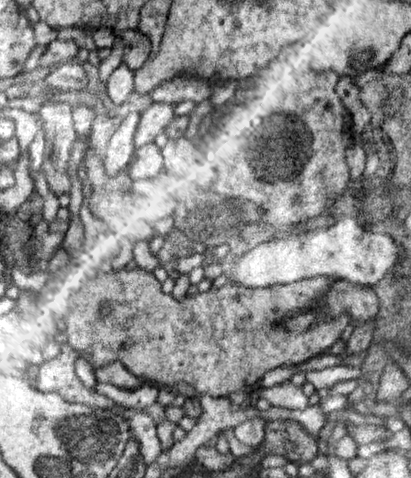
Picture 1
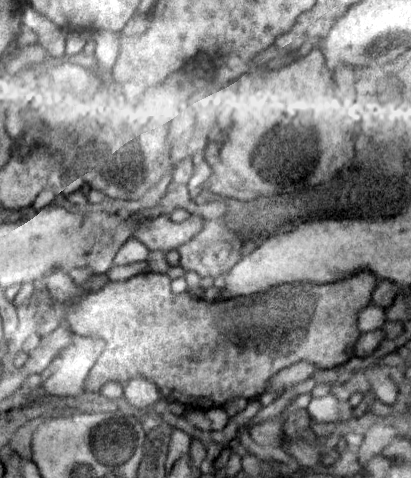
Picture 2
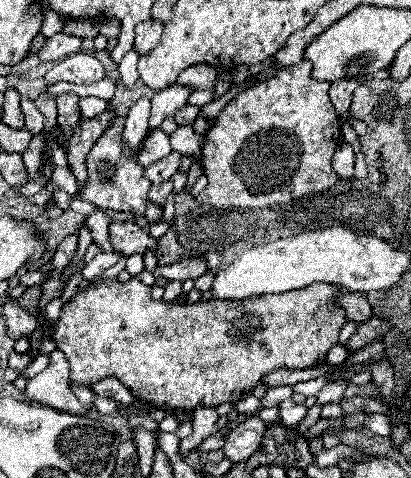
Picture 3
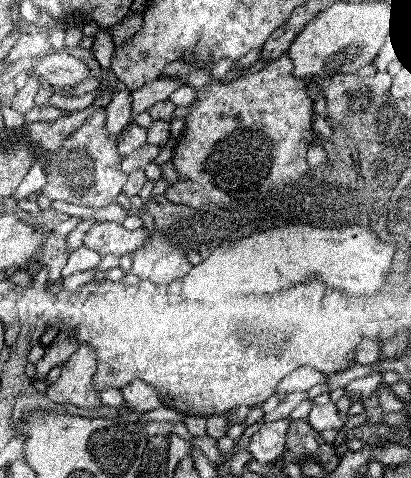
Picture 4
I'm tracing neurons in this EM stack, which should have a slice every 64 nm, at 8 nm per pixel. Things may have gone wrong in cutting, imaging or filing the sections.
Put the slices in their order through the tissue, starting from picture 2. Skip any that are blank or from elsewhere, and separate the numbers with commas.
2, 4, 3, 1

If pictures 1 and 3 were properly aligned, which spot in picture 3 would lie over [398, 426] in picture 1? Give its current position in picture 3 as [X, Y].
[390, 436]

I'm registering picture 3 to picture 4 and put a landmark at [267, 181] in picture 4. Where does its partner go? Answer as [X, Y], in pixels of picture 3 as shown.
[292, 182]

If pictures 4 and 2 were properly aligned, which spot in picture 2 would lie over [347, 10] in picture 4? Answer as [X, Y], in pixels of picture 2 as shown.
[377, 3]

